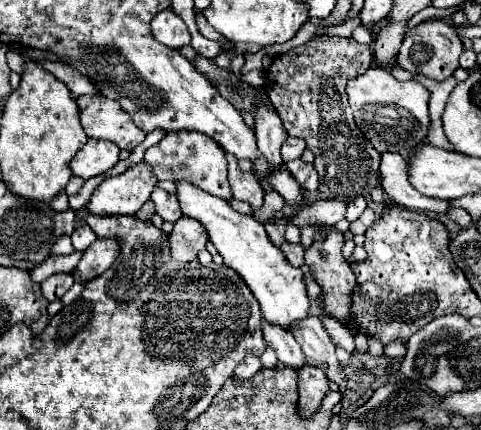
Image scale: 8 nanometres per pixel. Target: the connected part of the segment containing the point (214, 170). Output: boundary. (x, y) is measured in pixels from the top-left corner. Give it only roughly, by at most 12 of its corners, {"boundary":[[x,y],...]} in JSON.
{"boundary":[[166,133],[144,155],[158,181],[233,197],[226,153],[202,133]]}

